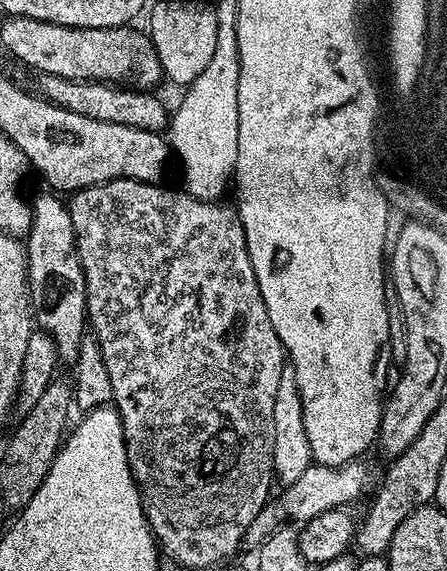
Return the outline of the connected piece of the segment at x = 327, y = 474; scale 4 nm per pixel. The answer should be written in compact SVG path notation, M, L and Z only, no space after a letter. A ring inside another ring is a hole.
M361 459L351 460L350 463L341 464L338 468L329 468L323 464L310 464L298 482L285 485L281 489L283 492L279 496L277 493L263 506L260 514L252 518L252 526L248 526L246 531L245 547L256 550L277 528L283 527L287 522L297 522L303 525L328 510L346 508L353 500L360 499L370 484L370 468L362 463Z

